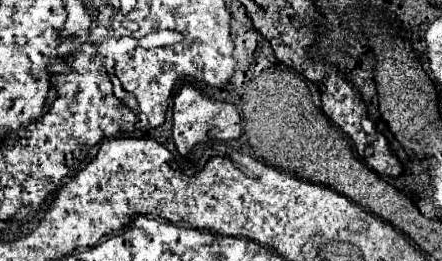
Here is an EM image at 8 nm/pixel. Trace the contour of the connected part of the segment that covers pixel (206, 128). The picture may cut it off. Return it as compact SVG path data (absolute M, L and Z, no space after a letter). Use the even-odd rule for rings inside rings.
M183 85L173 101L172 137L177 151L187 157L197 143L203 143L205 137L212 140L235 140L241 135L241 115L237 107L229 101L217 101L203 95L195 85Z

